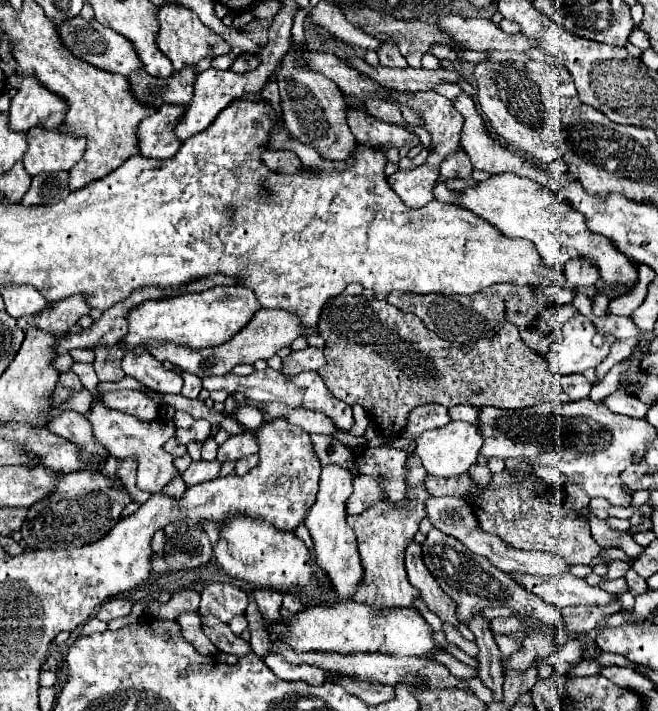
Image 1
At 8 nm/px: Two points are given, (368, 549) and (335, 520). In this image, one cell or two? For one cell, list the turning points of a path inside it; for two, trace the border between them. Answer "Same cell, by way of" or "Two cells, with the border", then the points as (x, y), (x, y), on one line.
Two cells, with the border (348, 515), (347, 525), (352, 529), (352, 532), (355, 532), (360, 557), (360, 568), (363, 568), (363, 576), (356, 587)

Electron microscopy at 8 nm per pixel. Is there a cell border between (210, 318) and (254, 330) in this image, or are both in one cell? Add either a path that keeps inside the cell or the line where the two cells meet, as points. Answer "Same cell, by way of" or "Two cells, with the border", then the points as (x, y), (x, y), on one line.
Two cells, with the border (162, 343), (185, 346), (189, 349), (202, 349), (222, 345), (231, 337), (234, 337), (235, 333), (238, 333), (253, 318), (253, 315), (262, 308)

